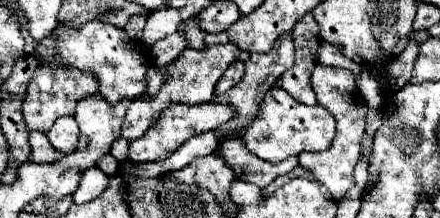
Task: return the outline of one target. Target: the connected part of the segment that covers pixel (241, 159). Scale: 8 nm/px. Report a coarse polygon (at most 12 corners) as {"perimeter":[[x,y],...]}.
{"perimeter":[[242,140],[220,144],[234,174],[258,188],[298,166],[296,156],[272,164],[246,150]]}

